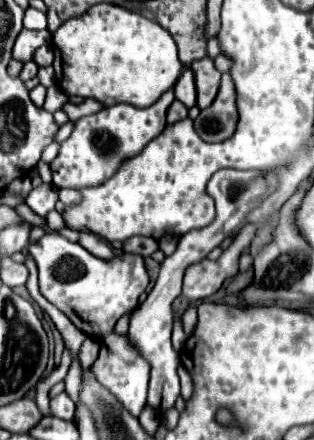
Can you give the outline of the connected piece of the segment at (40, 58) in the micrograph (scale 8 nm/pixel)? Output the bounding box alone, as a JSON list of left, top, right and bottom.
[33,44,54,66]

